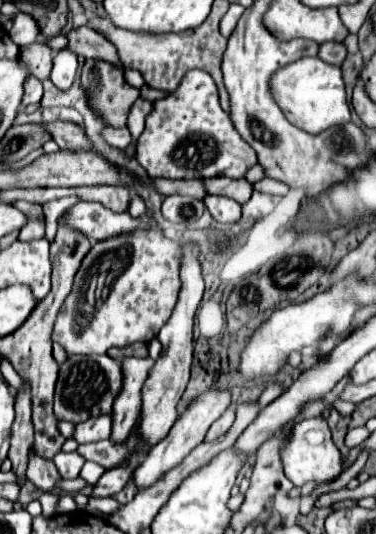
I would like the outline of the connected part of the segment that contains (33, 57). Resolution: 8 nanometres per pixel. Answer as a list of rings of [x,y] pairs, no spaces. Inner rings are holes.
[[[34,42],[28,46],[20,48],[20,60],[28,66],[28,70],[40,78],[46,80],[50,76],[52,70],[52,50],[42,44],[42,42]]]

